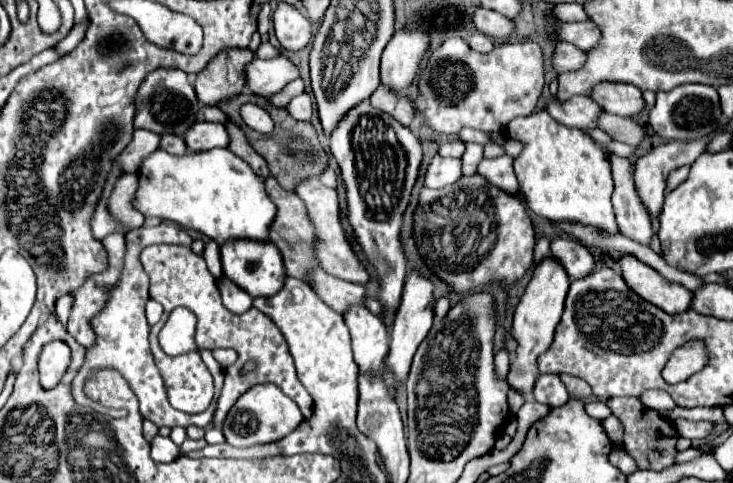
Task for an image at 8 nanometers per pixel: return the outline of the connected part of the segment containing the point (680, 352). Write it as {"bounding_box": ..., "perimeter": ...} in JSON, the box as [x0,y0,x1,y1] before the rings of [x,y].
{"bounding_box":[662,341,710,385],"perimeter":[[[702,341],[684,343],[670,355],[666,367],[662,369],[662,377],[670,385],[686,381],[690,375],[706,367],[708,359],[710,359],[710,353],[706,351],[706,345]]]}

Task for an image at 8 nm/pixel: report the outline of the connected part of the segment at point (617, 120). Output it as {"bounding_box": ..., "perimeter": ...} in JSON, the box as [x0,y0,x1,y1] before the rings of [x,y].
{"bounding_box":[600,113,646,145],"perimeter":[[[612,113],[600,115],[600,129],[610,133],[616,141],[628,143],[628,145],[638,145],[646,137],[646,127],[638,125],[630,117],[618,117]]]}

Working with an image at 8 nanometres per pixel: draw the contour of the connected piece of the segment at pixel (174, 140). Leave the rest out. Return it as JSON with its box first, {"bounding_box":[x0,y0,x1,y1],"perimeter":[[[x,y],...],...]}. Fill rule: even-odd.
{"bounding_box":[160,135,188,155],"perimeter":[[[162,135],[162,141],[160,141],[160,147],[172,155],[186,155],[188,153],[188,147],[184,143],[182,137],[178,135]]]}

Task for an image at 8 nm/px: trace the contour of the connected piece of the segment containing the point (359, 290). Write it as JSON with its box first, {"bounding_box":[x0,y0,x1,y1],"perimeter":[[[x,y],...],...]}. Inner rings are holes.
{"bounding_box":[312,269,366,313],"perimeter":[[[314,269],[312,277],[314,277],[312,289],[316,291],[316,295],[338,313],[346,313],[352,305],[364,305],[366,301],[364,285],[336,279],[332,275],[326,275],[322,269]]]}

